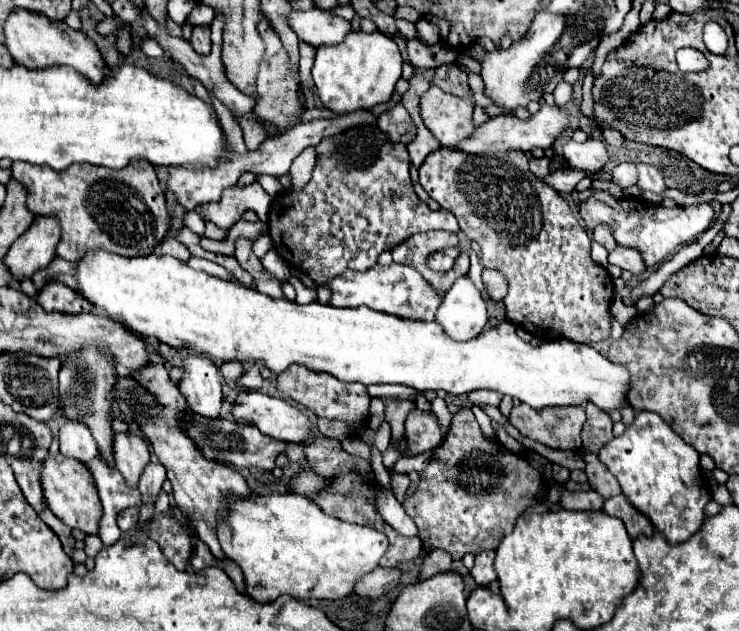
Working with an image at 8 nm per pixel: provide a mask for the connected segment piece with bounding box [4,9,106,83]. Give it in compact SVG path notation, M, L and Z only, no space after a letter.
M16 9L8 15L4 23L4 35L6 35L8 51L12 53L14 61L22 67L48 69L56 65L68 65L68 67L74 67L80 75L84 75L90 83L104 81L106 63L100 51L96 49L94 41L86 33L70 29L64 21L50 21L48 17L42 17L40 13Z

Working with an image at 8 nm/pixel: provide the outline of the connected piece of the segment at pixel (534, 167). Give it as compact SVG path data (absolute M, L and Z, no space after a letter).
M542 157L542 159L530 159L530 171L536 177L546 177L550 173L550 159Z

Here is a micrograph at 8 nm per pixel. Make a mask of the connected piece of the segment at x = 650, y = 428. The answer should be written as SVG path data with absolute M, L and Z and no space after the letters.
M638 411L634 423L628 425L620 437L614 437L610 443L606 443L600 449L598 459L618 479L622 495L628 499L628 503L634 509L638 509L644 517L650 519L656 531L660 531L666 537L668 545L688 541L688 537L694 535L702 527L706 519L704 507L712 499L712 495L708 495L702 475L700 475L700 453L692 445L688 445L680 435L676 435L658 413Z

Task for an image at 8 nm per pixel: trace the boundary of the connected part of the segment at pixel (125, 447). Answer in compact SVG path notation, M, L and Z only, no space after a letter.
M116 433L114 459L116 459L116 469L122 473L122 477L126 477L126 485L136 487L142 469L150 461L148 443L142 437L134 437L132 433Z

